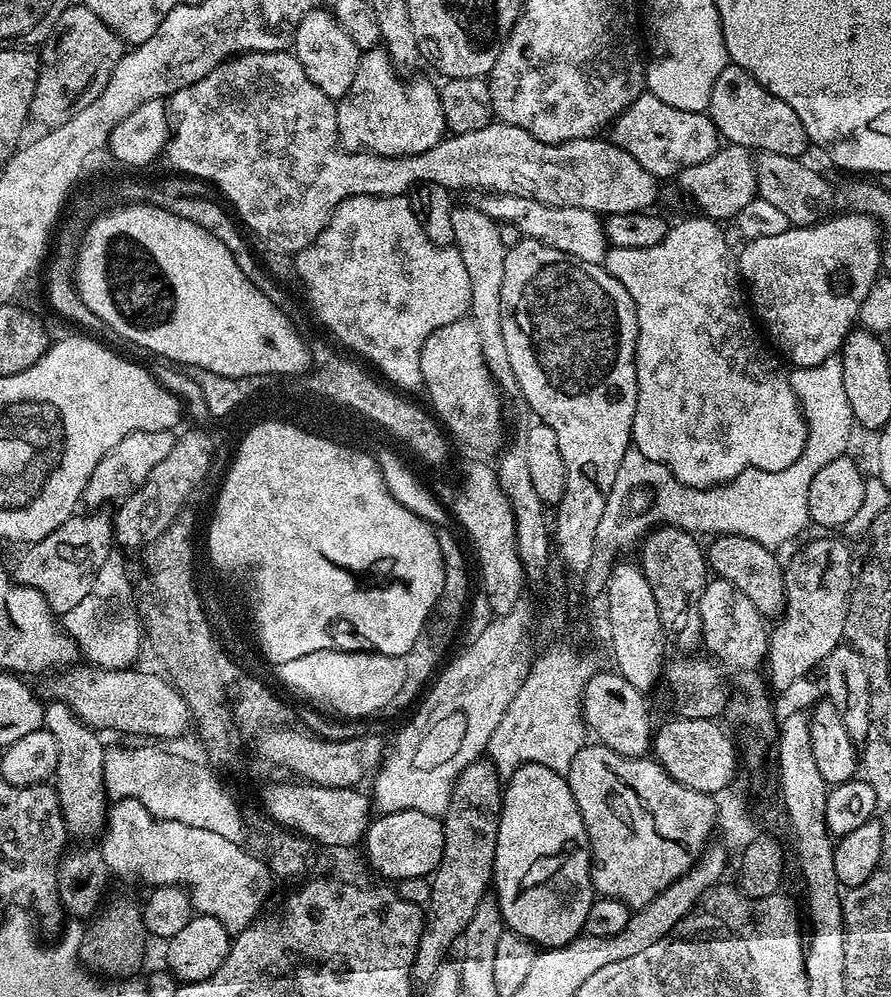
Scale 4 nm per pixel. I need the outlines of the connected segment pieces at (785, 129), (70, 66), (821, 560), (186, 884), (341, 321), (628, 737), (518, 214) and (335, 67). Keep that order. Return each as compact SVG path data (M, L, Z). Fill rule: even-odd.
M728 63L714 81L714 90L710 90L710 102L707 114L714 122L717 132L729 144L737 144L757 153L773 152L797 158L803 157L810 148L810 141L802 121L782 98L774 98L746 70Z
M83 2L69 3L66 10L62 10L62 14L54 21L56 33L49 38L44 44L44 60L39 65L38 71L42 74L42 80L36 80L34 86L34 94L38 94L38 86L52 82L52 94L64 102L60 112L54 114L38 114L35 119L44 126L55 126L65 119L73 111L74 105L77 103L76 95L84 92L88 88L88 83L95 78L96 75L107 74L111 72L117 60L122 55L122 41L115 32L110 30L110 26L106 26L106 22L102 22L102 18L98 18L98 14L94 14L94 10L90 10Z
M824 534L821 540L812 540L805 546L801 552L796 552L792 556L792 561L787 561L784 570L784 607L782 615L775 621L777 622L770 628L768 633L768 658L766 661L766 680L769 685L773 684L776 688L788 688L791 684L796 684L811 668L819 669L824 663L824 659L830 654L830 650L834 650L844 640L844 623L846 622L846 610L848 609L848 597L852 595L854 587L854 568L852 572L852 552L840 540L831 540L831 535Z
M124 799L115 801L107 809L107 820L104 821L102 829L102 835L98 840L98 847L102 858L106 862L109 873L113 877L121 876L124 880L141 880L142 883L148 884L147 886L159 886L161 884L175 884L177 886L183 886L188 894L188 897L192 899L193 909L201 916L213 916L218 918L218 922L222 922L222 926L230 934L235 934L243 930L243 928L249 928L252 923L261 915L260 907L268 900L268 891L272 888L273 877L270 875L269 867L263 859L251 856L246 849L242 848L239 843L230 841L227 838L222 838L219 834L214 834L213 831L200 830L197 826L188 826L183 822L159 820L159 818L150 814L142 802L138 800Z
M358 194L357 196L347 196L332 211L328 225L312 239L311 244L307 244L305 248L301 248L299 252L295 253L294 260L296 260L296 272L300 275L305 290L308 291L308 300L312 303L317 318L349 348L346 348L349 353L355 354L361 361L367 362L366 360L369 360L381 372L379 375L389 385L408 394L411 394L410 392L414 391L415 388L420 390L424 387L422 346L426 346L426 338L430 338L430 334L434 334L434 330L438 330L455 320L465 319L469 315L468 307L472 301L470 298L470 277L468 277L466 265L462 262L462 254L458 254L458 250L452 244L435 244L430 242L430 238L426 238L426 230L422 230L422 226L412 209L411 199L407 195L367 196L366 194Z
M615 670L609 672L593 671L588 677L580 706L584 722L589 733L592 732L599 743L605 744L623 756L644 758L652 752L654 739L654 723L648 713L648 704L644 701L645 693L641 689L630 686L626 678L622 678Z
M490 192L479 198L478 206L482 214L499 223L512 224L521 237L549 244L566 254L574 254L574 258L582 258L582 262L604 263L604 255L608 253L610 245L604 233L604 221L597 213L578 206L550 206L534 198L501 192Z
M317 6L300 19L291 47L302 70L306 70L306 78L310 78L310 82L314 82L314 86L318 86L322 94L339 98L346 94L346 90L350 90L350 82L354 82L362 50L354 46L354 42L350 42L350 34L346 34L346 30L338 26L331 11L324 9L323 12L322 8Z

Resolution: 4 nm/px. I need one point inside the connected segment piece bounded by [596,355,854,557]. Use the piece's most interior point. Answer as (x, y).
(770, 508)

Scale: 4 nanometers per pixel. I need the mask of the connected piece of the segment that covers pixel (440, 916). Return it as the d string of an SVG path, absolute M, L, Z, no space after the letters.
M487 759L474 761L466 770L460 772L448 808L444 811L444 853L440 865L430 877L432 889L424 912L424 929L418 942L418 950L412 963L413 981L431 981L438 966L444 963L449 955L448 947L455 945L463 937L470 918L474 918L474 910L486 898L492 884L492 867L494 866L494 850L498 838L498 821L500 821L500 802L502 799L502 777Z

